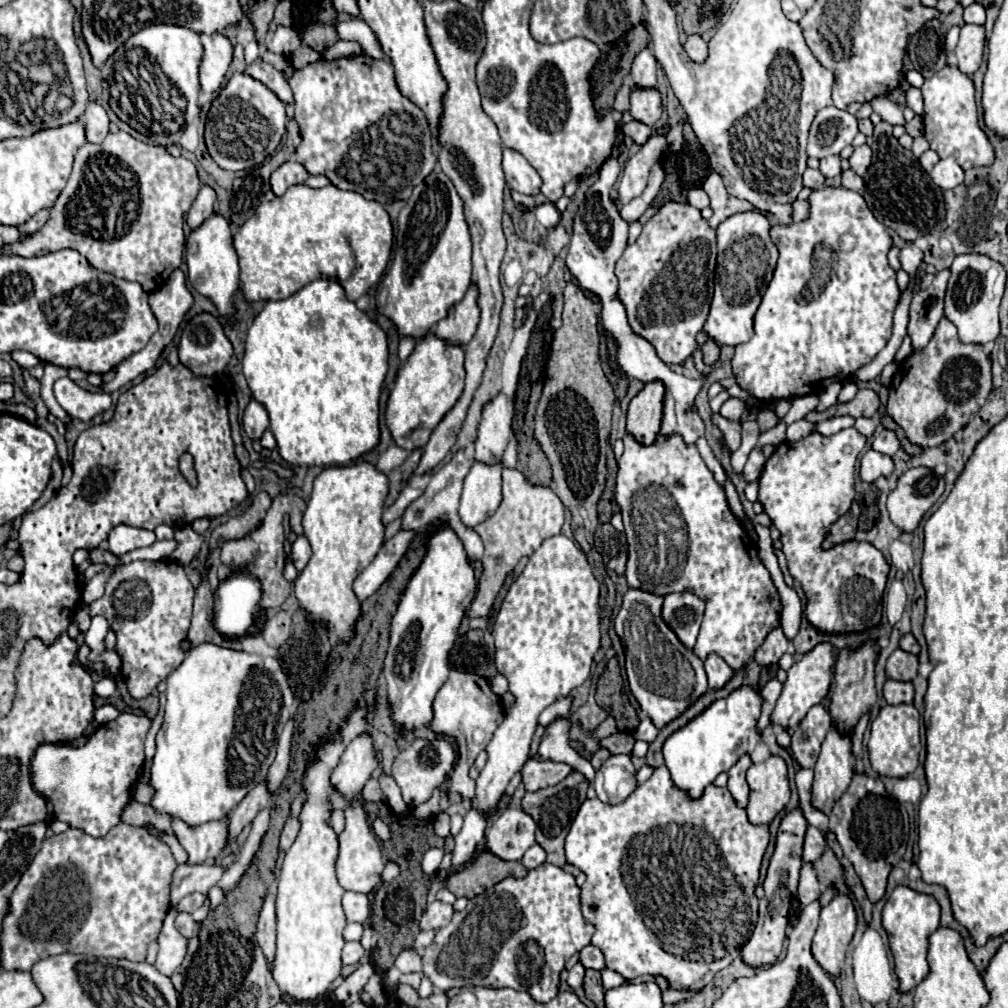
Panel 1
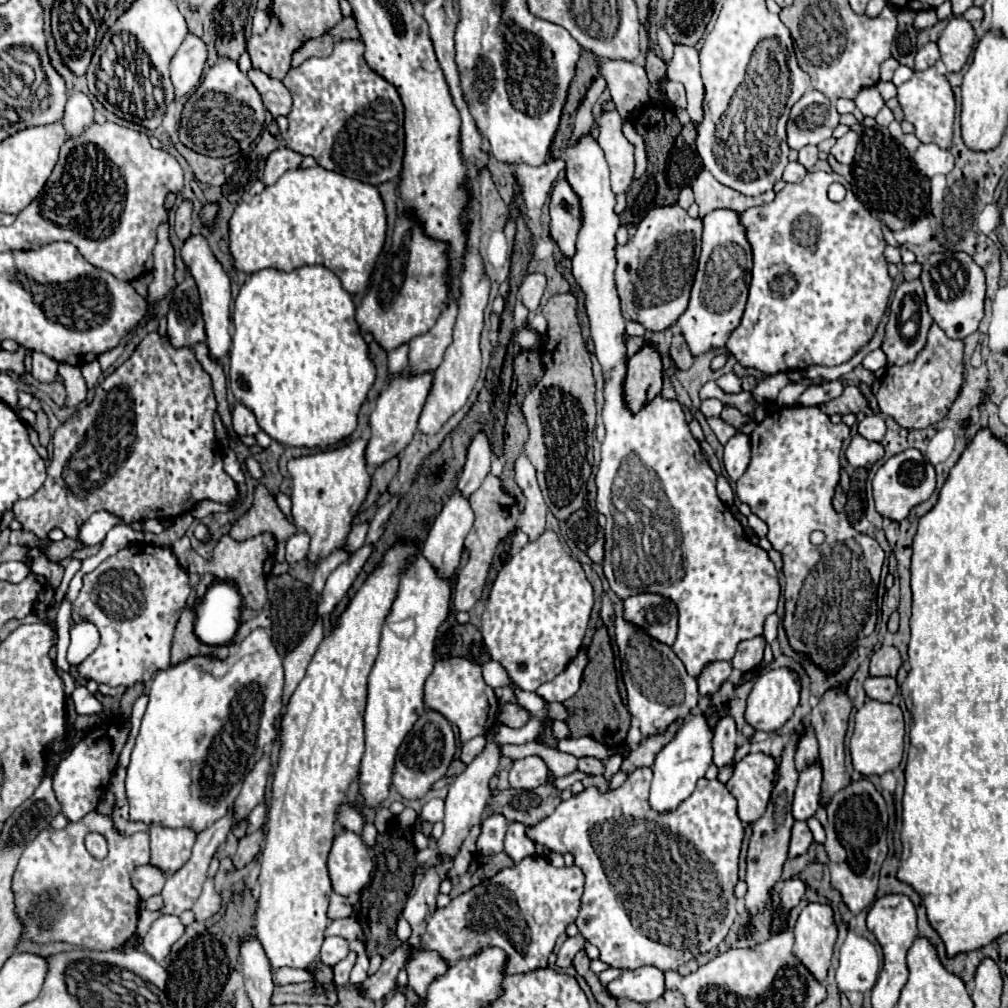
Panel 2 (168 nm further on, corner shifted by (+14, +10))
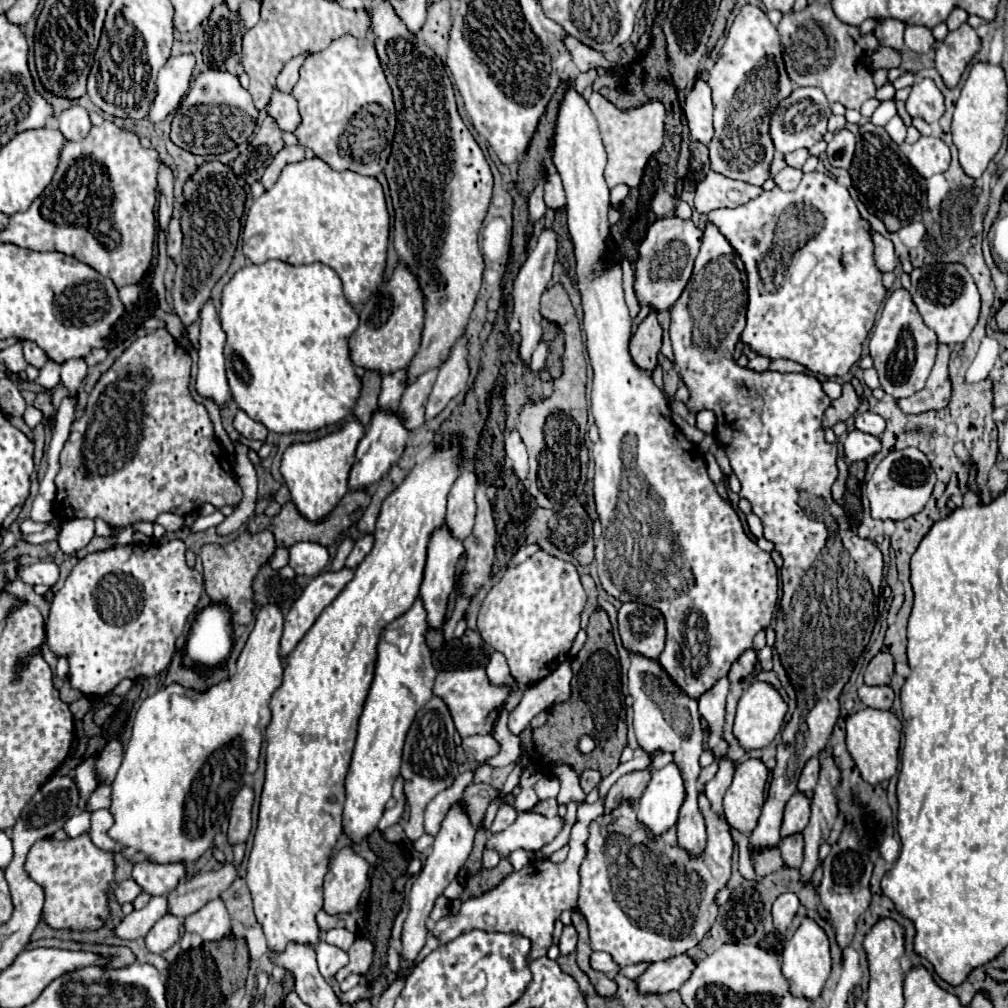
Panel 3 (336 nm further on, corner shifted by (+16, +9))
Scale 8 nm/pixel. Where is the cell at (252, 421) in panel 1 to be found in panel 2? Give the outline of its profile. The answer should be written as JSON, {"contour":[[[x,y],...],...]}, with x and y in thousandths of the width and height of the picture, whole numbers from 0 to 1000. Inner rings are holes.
{"contour":[[[242,401],[232,403],[232,407],[230,407],[230,423],[232,423],[236,433],[242,433],[242,431],[252,433],[258,427],[252,411]]]}

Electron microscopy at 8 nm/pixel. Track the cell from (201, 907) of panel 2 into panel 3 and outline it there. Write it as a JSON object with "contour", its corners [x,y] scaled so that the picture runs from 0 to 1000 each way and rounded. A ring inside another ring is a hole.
{"contour":[[[218,890],[208,892],[200,902],[183,910],[183,922],[196,926],[202,934],[216,934],[230,924],[228,908]]]}

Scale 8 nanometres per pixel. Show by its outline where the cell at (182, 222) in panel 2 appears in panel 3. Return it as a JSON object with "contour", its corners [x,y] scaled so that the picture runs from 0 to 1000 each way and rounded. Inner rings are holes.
{"contour":[[[171,215],[167,223],[167,253],[177,257],[181,249],[181,229],[179,229],[179,217]]]}

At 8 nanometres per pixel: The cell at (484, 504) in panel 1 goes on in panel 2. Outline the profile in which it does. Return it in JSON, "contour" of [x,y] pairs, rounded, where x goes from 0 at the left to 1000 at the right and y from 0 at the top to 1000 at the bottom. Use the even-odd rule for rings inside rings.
{"contour":[[[452,486],[448,490],[448,494],[440,500],[438,508],[433,512],[431,520],[427,522],[425,526],[425,534],[421,536],[421,542],[419,542],[419,550],[421,554],[431,562],[433,569],[437,573],[442,573],[446,575],[456,560],[456,552],[458,552],[458,546],[460,546],[460,534],[462,530],[466,528],[468,524],[468,518],[470,518],[470,508],[466,504],[466,498],[462,494],[456,492],[456,488]]]}

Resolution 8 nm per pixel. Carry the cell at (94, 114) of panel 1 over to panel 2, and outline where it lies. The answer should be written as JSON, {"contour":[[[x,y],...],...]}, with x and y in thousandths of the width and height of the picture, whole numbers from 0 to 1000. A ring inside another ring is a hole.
{"contour":[[[81,91],[71,93],[65,101],[65,111],[62,119],[65,131],[69,135],[79,135],[91,121],[93,121],[93,105],[89,97]]]}

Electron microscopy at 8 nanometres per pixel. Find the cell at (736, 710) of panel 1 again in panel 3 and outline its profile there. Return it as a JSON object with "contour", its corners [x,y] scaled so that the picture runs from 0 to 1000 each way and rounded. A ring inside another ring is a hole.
{"contour":[[[671,757],[647,765],[647,773],[633,795],[633,813],[651,828],[659,826],[671,816],[675,801],[681,793],[677,765]]]}

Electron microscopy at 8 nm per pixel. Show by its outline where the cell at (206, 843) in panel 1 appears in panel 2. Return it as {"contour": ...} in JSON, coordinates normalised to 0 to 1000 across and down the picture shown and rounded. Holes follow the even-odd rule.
{"contour":[[[159,817],[149,819],[149,859],[161,863],[161,867],[169,869],[179,863],[194,835],[194,827],[188,821],[163,821]]]}

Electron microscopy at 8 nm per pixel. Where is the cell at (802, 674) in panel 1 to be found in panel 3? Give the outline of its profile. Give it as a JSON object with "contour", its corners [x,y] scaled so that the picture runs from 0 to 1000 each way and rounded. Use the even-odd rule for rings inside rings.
{"contour":[[[750,676],[738,686],[738,689],[732,695],[732,705],[730,705],[730,715],[728,715],[728,729],[732,731],[736,741],[756,743],[756,741],[760,741],[762,737],[768,735],[768,731],[776,723],[780,707],[782,707],[782,697],[778,695],[778,691],[764,678]]]}

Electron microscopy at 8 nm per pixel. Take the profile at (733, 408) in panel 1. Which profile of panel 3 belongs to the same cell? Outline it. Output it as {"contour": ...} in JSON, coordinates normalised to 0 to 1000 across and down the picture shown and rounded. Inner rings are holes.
{"contour":[[[696,406],[692,412],[690,412],[690,424],[696,426],[698,430],[708,430],[708,424],[710,424],[710,410],[706,406]]]}

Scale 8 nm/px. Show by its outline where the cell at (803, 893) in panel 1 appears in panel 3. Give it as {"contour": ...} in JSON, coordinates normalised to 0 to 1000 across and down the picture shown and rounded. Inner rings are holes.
{"contour":[[[776,886],[770,894],[768,894],[768,900],[766,900],[766,910],[768,910],[768,922],[772,926],[778,926],[782,922],[782,918],[786,916],[790,904],[794,900],[794,894],[788,886]]]}

